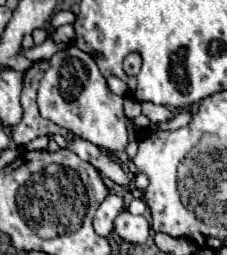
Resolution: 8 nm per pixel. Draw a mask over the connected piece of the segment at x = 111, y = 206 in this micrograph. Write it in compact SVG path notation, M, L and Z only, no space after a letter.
M109 195L97 209L95 213L95 219L93 219L93 225L95 225L95 231L103 237L107 237L111 231L113 231L113 221L115 217L123 211L123 199L117 197L117 195Z

